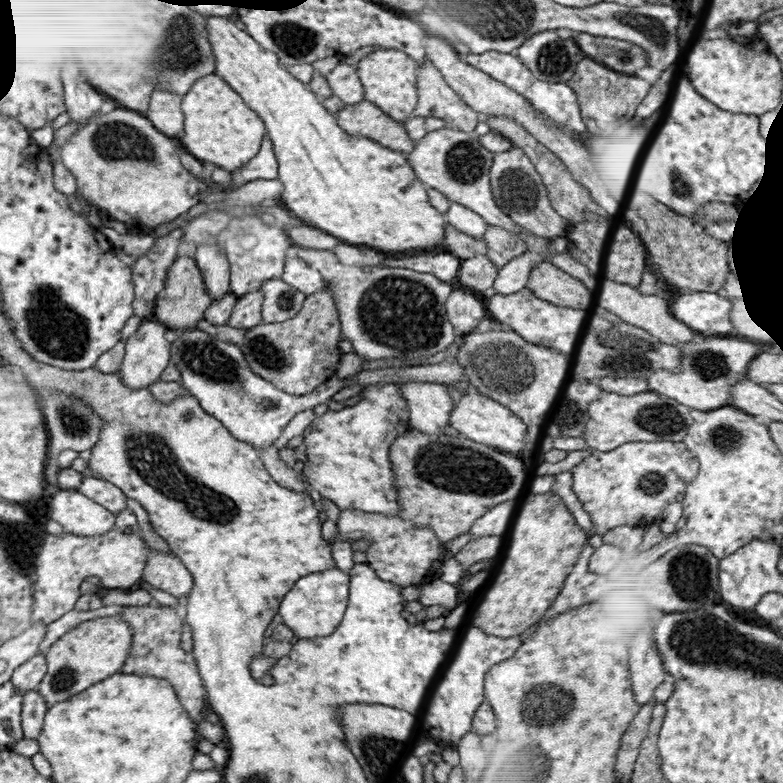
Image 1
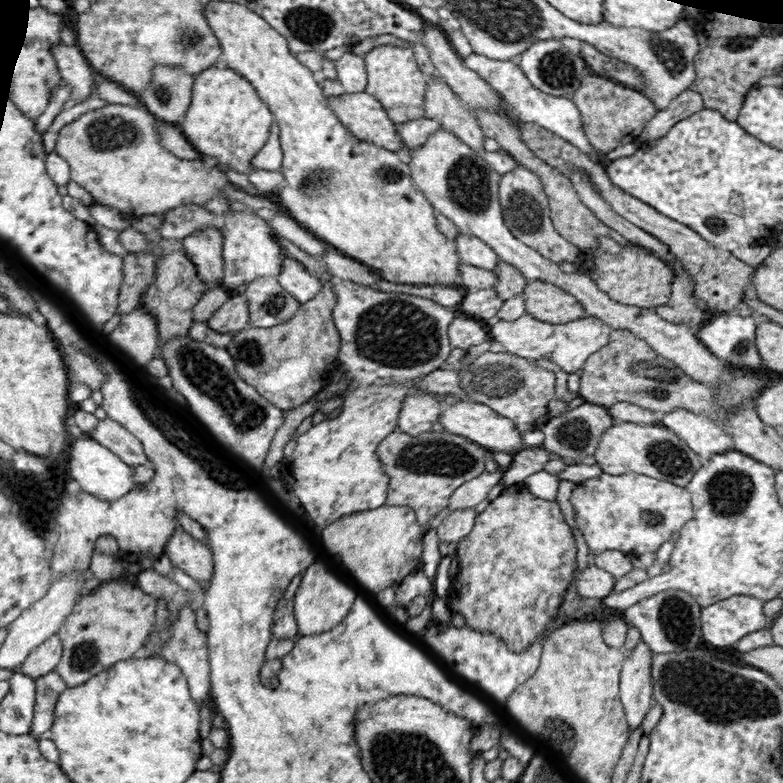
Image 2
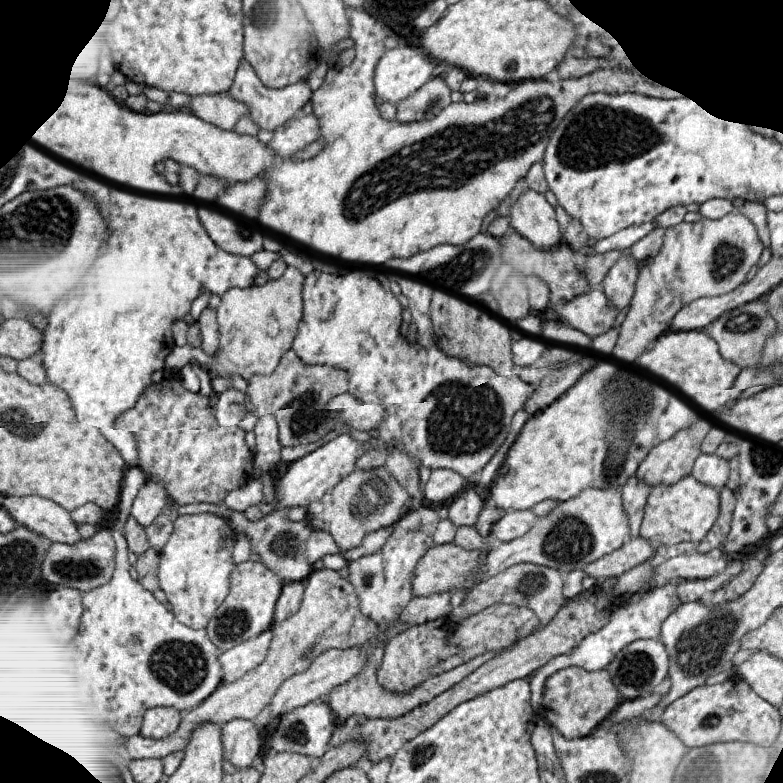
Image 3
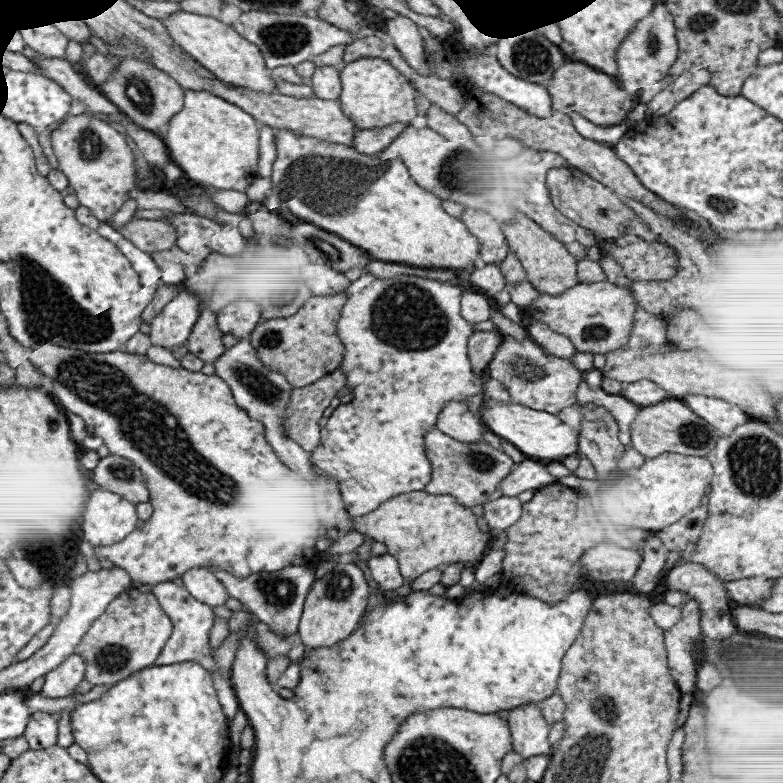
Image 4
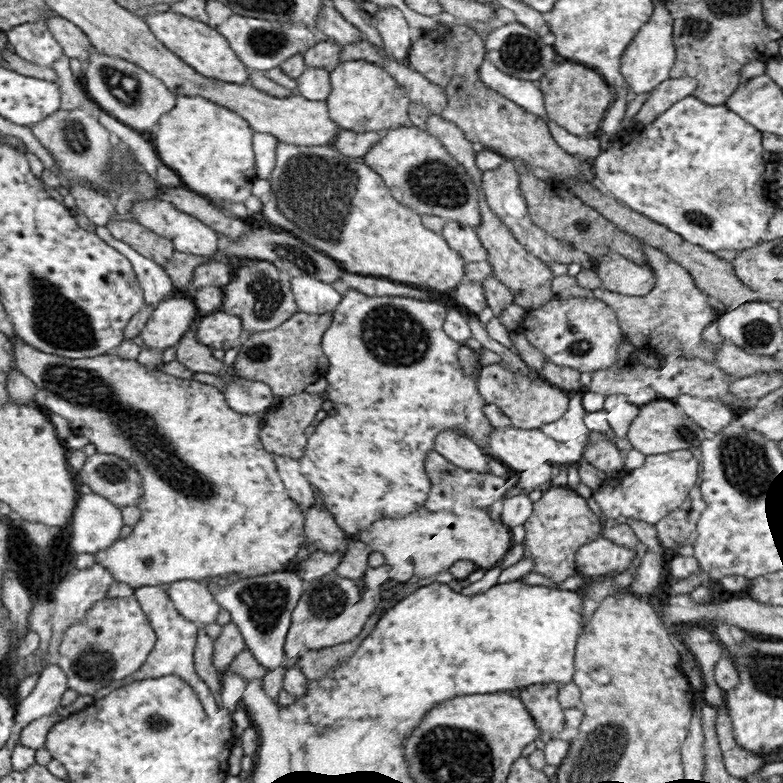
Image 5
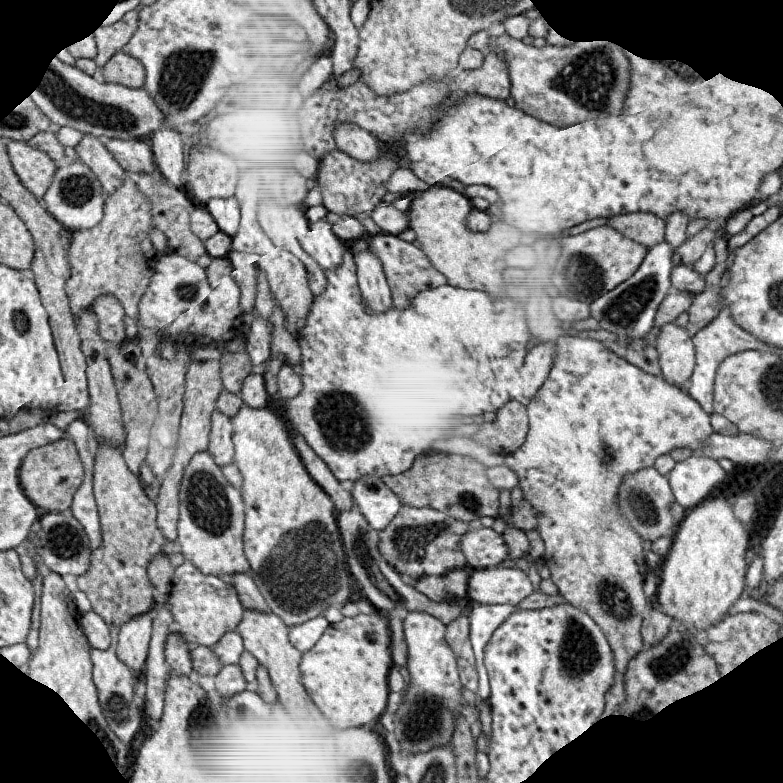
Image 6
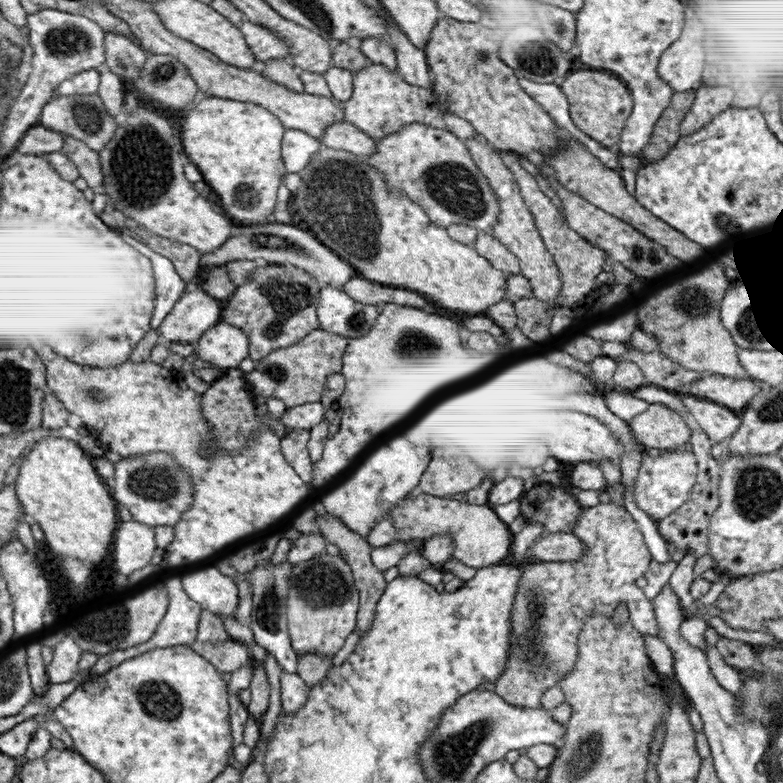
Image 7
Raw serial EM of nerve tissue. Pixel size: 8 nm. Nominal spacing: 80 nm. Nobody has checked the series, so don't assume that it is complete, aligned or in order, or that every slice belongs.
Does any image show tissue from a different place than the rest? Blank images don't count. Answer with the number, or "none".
none

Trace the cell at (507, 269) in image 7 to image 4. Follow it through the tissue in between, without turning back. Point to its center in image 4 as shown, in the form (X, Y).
(488, 230)

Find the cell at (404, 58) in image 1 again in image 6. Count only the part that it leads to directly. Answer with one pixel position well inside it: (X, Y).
(205, 607)

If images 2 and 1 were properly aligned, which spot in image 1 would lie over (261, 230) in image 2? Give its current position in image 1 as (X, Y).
(266, 233)

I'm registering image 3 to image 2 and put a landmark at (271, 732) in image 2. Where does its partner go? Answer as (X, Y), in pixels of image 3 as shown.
(124, 143)

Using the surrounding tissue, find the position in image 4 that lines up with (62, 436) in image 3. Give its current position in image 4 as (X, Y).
(598, 669)

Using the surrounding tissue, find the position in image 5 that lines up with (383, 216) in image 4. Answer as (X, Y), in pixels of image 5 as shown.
(361, 229)

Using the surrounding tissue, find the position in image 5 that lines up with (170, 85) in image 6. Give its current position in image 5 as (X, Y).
(756, 465)

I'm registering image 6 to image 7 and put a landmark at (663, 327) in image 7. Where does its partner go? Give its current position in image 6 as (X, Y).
(145, 238)

